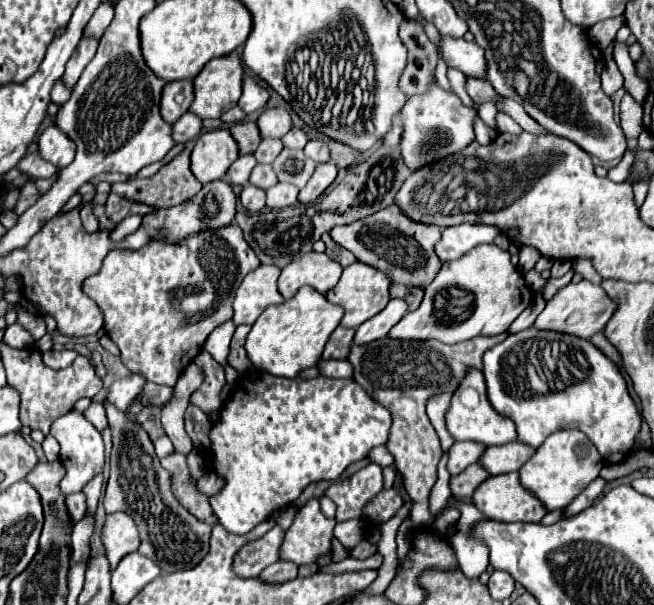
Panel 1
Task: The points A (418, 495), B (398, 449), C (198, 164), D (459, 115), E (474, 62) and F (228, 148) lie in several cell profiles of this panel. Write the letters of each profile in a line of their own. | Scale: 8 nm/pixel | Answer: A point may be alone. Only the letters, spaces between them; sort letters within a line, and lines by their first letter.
A B
C F
D
E

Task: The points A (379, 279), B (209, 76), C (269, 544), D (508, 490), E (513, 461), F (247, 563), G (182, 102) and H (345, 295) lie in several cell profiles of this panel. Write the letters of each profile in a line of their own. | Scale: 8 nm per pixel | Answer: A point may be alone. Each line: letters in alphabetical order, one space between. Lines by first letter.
A H
B
C F
D
E
G

